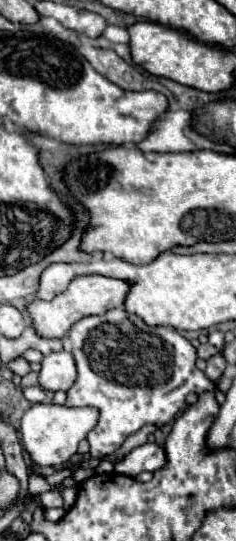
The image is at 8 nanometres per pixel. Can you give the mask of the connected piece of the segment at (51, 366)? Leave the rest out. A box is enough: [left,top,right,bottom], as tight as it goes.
[39,352,77,390]

